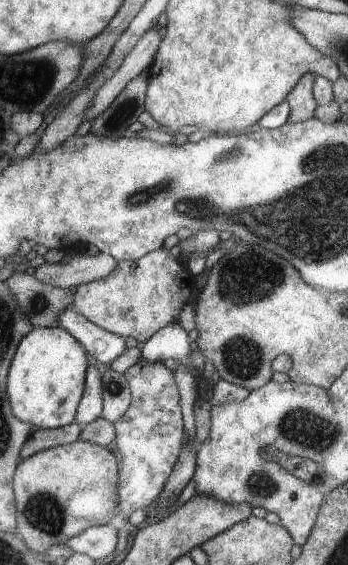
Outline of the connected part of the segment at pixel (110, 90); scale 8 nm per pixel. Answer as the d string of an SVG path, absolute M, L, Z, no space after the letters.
M148 28L144 31L117 71L96 91L95 99L85 110L83 120L92 120L109 105L109 102L129 80L148 68L149 64L153 62L159 41L159 34L154 29Z

